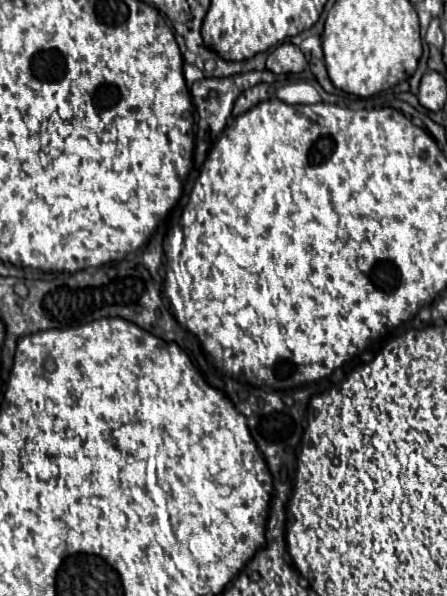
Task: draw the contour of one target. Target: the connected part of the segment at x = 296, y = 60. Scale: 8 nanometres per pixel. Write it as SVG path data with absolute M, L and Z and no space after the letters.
M284 42L278 48L274 48L266 60L266 68L274 74L298 74L302 72L306 66L306 58L302 54L302 50L292 44L292 42Z

